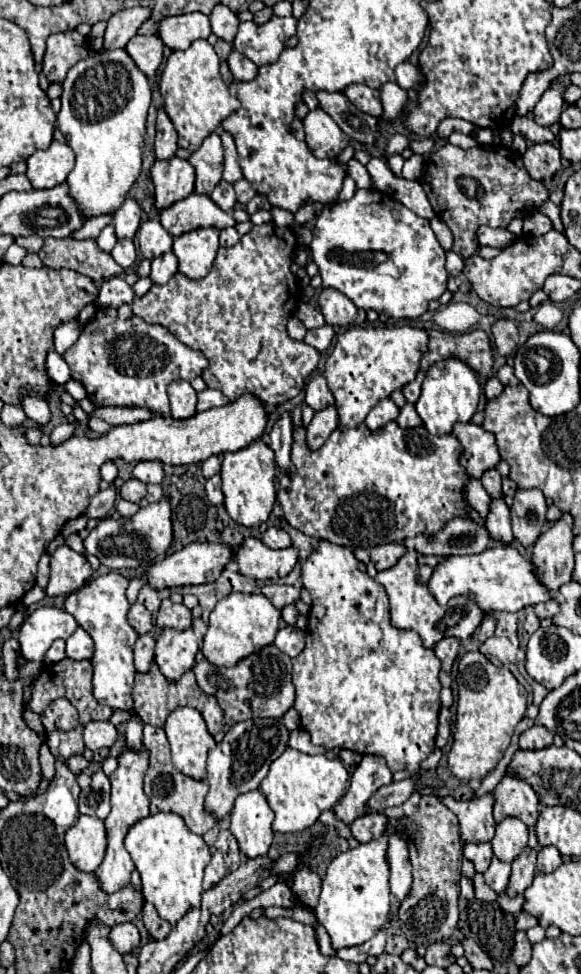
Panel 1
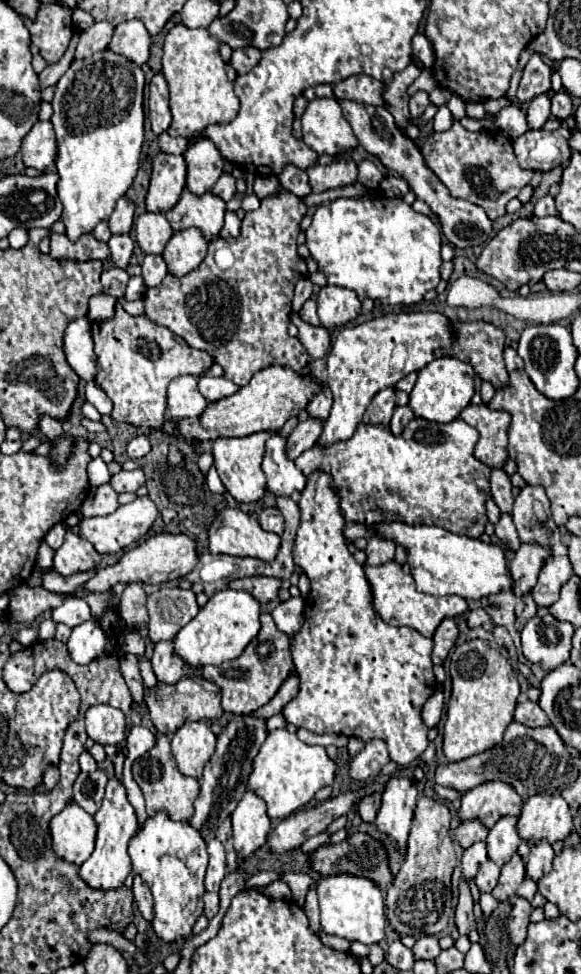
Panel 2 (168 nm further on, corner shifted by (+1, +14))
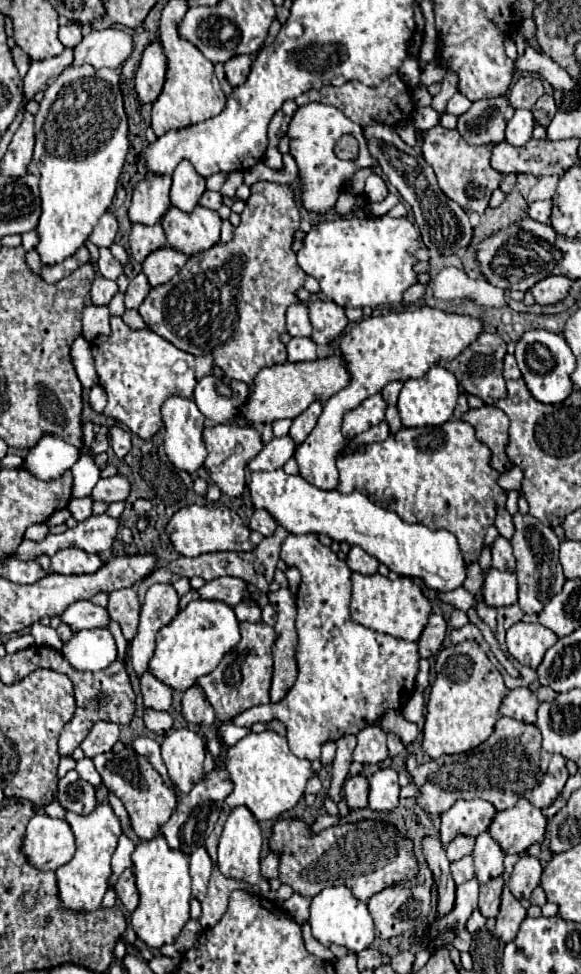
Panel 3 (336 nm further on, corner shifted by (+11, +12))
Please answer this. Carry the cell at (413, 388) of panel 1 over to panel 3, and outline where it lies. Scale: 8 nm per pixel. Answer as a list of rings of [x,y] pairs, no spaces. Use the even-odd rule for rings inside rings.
[[[396,380],[396,382],[390,382],[390,384],[386,384],[384,388],[382,388],[382,396],[384,396],[384,400],[388,402],[388,404],[396,404],[396,400],[398,400],[398,394],[400,394],[400,390],[402,390],[402,382],[400,380]]]

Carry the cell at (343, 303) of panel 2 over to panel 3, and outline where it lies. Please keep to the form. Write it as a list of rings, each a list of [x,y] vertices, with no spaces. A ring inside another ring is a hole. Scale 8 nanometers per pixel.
[[[316,300],[308,304],[308,310],[310,310],[310,322],[312,322],[312,340],[316,344],[332,342],[348,326],[344,308],[334,302]]]

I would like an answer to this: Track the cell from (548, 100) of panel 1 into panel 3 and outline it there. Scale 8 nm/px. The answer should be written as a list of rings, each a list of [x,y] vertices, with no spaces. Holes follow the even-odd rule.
[[[520,108],[514,112],[514,118],[506,126],[506,142],[514,146],[522,146],[532,138],[532,128],[534,128],[534,116],[530,110]]]

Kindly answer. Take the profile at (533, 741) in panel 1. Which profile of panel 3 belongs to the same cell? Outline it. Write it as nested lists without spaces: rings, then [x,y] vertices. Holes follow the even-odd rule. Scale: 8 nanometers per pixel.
[[[514,688],[504,698],[504,702],[500,706],[500,714],[508,716],[508,718],[514,718],[514,720],[520,720],[520,722],[536,724],[538,704],[540,702],[534,696],[534,692],[530,692],[528,688]]]

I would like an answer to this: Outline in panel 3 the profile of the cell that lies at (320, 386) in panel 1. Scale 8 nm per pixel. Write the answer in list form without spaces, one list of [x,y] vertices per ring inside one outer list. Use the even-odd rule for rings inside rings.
[[[312,402],[300,416],[294,418],[292,428],[290,428],[290,436],[296,440],[296,444],[302,444],[310,436],[310,432],[316,426],[316,420],[318,420],[320,412],[322,412],[322,404],[320,402]]]

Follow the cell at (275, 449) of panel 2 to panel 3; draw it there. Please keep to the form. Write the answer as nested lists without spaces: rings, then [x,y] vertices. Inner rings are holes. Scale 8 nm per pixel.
[[[252,472],[250,498],[254,508],[264,508],[272,518],[292,534],[326,534],[336,542],[348,542],[364,548],[376,556],[398,576],[420,578],[426,588],[434,592],[450,592],[464,586],[466,564],[454,534],[446,530],[432,530],[422,524],[406,524],[396,512],[368,500],[360,492],[342,494],[338,490],[320,490],[308,484],[302,476],[288,476],[286,472]]]

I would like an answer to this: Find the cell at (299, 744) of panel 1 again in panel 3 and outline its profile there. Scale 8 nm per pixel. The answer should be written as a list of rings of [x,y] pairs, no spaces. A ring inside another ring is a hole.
[[[220,724],[220,734],[224,736],[226,746],[234,746],[238,740],[242,740],[244,736],[250,734],[250,728],[242,728],[236,724]]]

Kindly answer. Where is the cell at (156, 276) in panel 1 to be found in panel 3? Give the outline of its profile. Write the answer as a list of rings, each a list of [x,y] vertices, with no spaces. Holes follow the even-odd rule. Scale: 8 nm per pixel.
[[[140,272],[138,276],[134,276],[130,280],[130,286],[126,290],[126,308],[138,308],[142,304],[142,300],[148,296],[150,292],[150,284],[148,284],[148,278],[144,272]]]

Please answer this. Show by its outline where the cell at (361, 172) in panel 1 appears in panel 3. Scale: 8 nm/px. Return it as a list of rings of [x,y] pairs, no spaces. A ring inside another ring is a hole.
[[[370,174],[370,176],[366,178],[364,194],[366,194],[366,198],[368,198],[370,202],[380,202],[380,200],[384,200],[384,198],[386,198],[388,188],[386,188],[386,184],[384,184],[384,180],[382,180],[380,176]]]

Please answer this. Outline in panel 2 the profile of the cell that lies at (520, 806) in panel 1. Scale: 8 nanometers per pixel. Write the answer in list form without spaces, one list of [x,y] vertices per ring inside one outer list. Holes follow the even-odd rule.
[[[486,782],[462,796],[458,810],[460,822],[480,820],[486,828],[492,828],[500,816],[518,816],[524,806],[524,800],[516,794],[510,784],[504,782]]]

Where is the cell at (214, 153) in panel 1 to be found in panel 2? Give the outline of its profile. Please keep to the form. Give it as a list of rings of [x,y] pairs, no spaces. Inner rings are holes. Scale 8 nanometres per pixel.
[[[202,138],[194,142],[184,154],[188,174],[186,174],[186,188],[192,194],[206,194],[212,190],[220,174],[224,174],[224,160],[218,148]]]

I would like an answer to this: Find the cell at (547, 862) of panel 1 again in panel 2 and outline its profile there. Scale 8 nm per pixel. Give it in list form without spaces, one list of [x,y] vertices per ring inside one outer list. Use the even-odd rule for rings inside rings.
[[[546,840],[532,846],[528,862],[526,862],[526,876],[538,882],[544,874],[552,870],[552,858],[554,858],[554,850]]]

